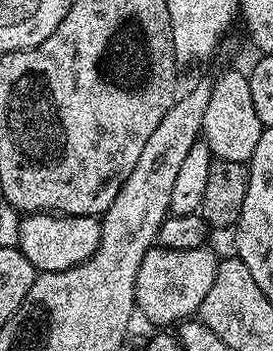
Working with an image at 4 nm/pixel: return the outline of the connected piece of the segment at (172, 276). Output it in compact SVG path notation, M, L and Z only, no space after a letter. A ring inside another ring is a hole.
M157 245L151 247L136 273L134 302L137 310L141 314L143 311L152 322L162 323L158 325L178 325L197 316L204 296L212 289L212 281L216 281L219 258L219 252L214 252L210 245L183 251Z

